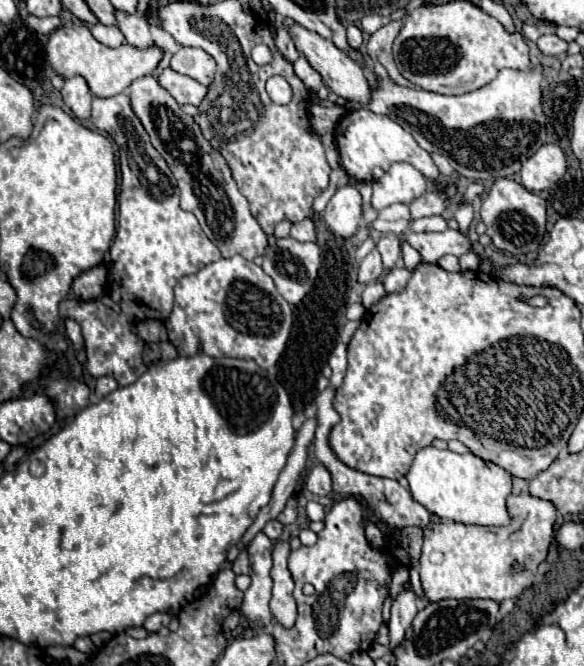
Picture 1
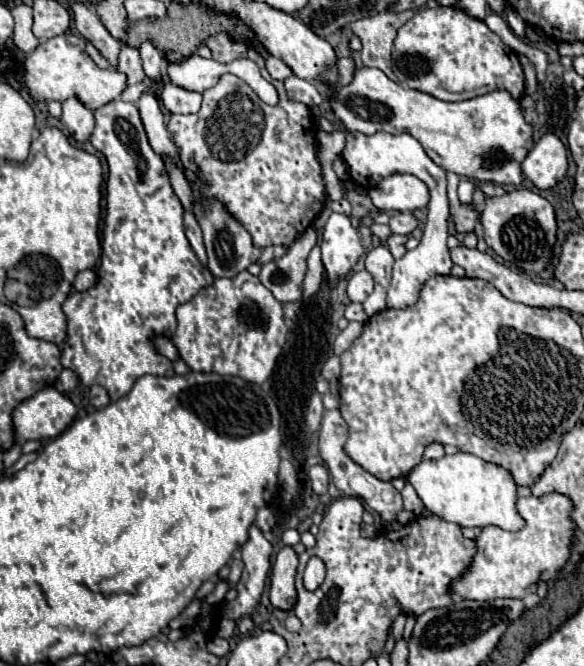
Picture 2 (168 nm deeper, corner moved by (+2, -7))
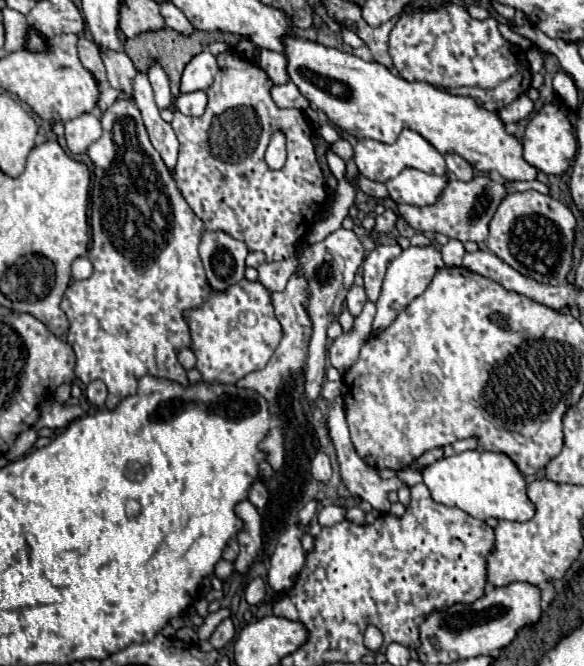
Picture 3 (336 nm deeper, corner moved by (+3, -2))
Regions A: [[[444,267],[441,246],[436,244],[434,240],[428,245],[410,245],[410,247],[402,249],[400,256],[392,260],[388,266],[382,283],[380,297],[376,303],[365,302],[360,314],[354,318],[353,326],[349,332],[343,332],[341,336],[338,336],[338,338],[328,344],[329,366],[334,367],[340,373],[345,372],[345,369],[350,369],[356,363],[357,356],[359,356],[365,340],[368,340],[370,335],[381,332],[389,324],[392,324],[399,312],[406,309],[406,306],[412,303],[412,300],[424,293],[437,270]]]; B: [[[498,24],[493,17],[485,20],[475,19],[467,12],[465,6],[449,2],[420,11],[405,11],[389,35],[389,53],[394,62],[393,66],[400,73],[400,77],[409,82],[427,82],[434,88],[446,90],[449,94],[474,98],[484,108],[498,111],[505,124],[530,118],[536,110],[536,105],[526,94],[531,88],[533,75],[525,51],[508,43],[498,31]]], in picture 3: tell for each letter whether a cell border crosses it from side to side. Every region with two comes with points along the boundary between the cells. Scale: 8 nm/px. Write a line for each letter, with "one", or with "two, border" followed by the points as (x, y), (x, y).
A: two, border (375, 303), (374, 307), (376, 310), (371, 323), (371, 331), (373, 333)
B: two, border (525, 94), (518, 95), (498, 111)

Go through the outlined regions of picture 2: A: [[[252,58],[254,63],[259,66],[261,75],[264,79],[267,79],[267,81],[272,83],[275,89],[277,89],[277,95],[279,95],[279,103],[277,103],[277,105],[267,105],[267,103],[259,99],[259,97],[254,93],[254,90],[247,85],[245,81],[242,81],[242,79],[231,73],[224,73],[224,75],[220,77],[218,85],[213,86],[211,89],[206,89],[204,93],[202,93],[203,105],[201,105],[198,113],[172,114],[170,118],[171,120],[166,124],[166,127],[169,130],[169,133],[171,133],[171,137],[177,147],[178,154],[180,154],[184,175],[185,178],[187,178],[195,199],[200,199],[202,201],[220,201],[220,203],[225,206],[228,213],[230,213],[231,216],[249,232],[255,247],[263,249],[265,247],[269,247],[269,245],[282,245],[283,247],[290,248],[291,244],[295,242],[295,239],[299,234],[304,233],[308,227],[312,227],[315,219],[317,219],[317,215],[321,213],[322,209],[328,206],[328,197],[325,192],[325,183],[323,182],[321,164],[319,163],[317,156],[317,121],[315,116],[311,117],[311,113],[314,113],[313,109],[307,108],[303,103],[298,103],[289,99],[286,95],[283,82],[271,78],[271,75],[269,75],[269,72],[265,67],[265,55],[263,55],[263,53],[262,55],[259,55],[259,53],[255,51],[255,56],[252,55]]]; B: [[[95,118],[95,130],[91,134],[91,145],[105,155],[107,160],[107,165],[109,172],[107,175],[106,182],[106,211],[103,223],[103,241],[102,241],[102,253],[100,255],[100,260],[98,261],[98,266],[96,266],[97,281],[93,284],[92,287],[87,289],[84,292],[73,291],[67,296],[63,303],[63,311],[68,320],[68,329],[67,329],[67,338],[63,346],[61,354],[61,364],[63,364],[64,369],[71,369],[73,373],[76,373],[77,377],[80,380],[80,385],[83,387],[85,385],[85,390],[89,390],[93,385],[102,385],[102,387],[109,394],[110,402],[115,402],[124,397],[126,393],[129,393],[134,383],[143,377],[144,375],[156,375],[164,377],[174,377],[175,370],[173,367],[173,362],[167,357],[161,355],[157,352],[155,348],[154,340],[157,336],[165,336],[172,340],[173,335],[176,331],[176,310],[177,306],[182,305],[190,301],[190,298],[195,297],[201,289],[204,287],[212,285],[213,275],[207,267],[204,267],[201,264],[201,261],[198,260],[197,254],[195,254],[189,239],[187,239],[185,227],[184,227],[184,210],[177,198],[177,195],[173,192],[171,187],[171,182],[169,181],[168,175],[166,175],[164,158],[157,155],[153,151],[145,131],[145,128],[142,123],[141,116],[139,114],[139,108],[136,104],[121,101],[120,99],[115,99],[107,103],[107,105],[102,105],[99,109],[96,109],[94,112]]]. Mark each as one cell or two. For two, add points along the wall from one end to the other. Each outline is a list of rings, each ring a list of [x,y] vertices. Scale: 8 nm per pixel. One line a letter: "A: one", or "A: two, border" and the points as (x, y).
A: one
B: one

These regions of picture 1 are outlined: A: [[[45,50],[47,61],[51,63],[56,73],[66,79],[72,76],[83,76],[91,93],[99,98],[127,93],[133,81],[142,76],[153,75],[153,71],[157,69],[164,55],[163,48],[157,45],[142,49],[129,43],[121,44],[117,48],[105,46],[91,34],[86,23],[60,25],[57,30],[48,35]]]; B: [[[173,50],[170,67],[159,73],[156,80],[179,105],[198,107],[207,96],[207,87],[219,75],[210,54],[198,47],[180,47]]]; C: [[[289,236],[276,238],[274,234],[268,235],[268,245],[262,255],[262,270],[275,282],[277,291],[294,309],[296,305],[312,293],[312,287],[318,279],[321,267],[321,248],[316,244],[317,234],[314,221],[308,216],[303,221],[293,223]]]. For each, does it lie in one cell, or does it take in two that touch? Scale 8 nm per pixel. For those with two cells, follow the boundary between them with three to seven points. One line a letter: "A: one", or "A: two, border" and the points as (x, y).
A: one
B: two, border (169, 67), (192, 77), (206, 87)
C: two, border (290, 236), (300, 241), (315, 243)

